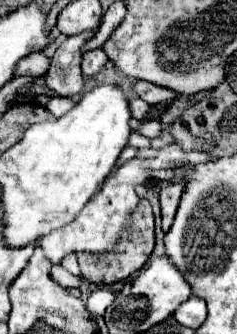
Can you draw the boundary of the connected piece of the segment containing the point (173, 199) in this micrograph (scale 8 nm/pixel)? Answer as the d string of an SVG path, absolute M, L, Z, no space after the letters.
M168 183L160 189L160 207L162 207L162 229L168 231L172 221L174 221L174 213L178 209L180 203L180 195L182 195L182 183Z

